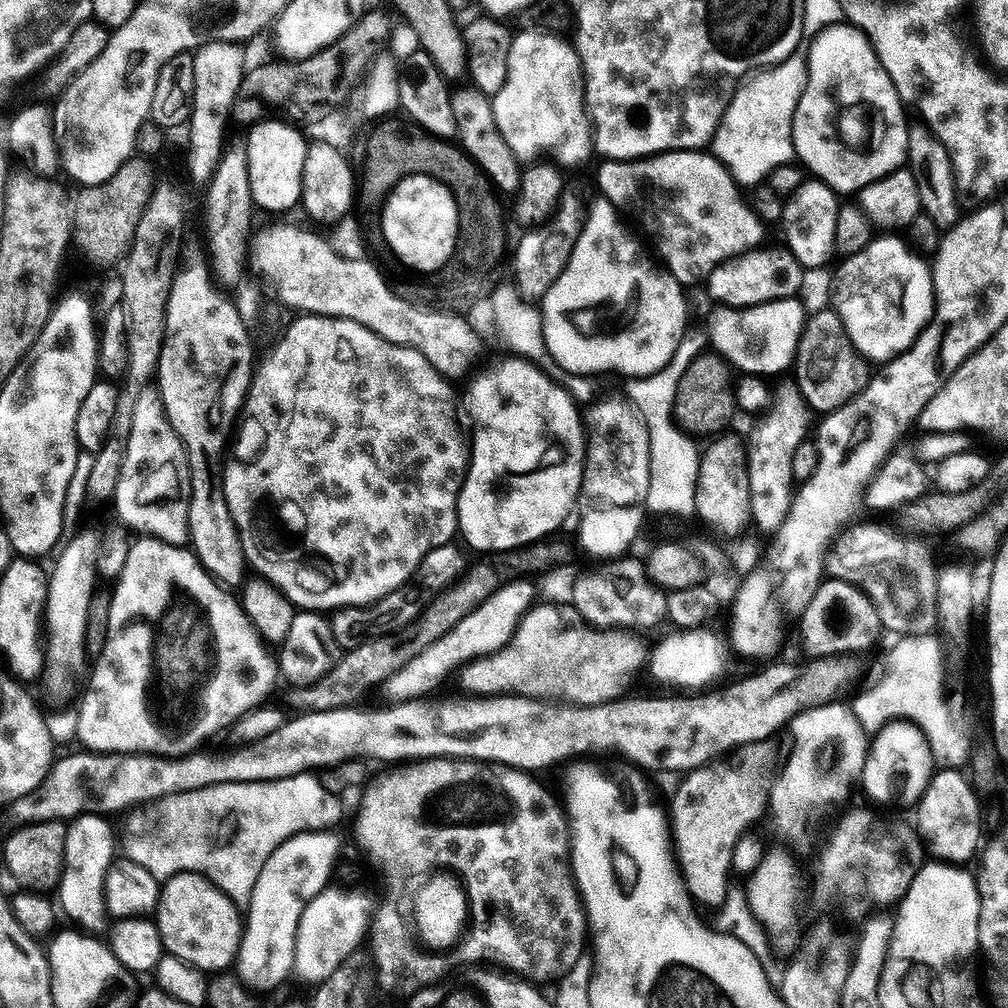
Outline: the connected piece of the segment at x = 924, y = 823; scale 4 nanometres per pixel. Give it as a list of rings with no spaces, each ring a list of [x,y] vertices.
[[[945,767],[933,771],[920,803],[915,805],[914,827],[920,833],[923,847],[929,853],[932,851],[937,861],[964,866],[972,855],[973,857],[977,855],[982,844],[982,839],[980,840],[982,808],[980,812],[978,801],[980,800],[972,781],[963,771]]]

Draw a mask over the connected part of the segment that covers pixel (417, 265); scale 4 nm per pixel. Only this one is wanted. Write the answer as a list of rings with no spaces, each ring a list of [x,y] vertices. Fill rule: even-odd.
[[[407,176],[384,199],[381,230],[401,265],[416,272],[436,272],[453,259],[458,234],[458,210],[448,187],[432,176]]]

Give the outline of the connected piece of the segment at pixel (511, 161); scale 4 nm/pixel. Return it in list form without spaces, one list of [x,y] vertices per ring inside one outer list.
[[[466,84],[464,88],[458,90],[453,89],[451,93],[451,110],[454,112],[456,136],[460,146],[479,165],[481,171],[487,174],[494,188],[502,192],[503,190],[516,191],[519,188],[522,168],[505,139],[496,130],[489,97],[471,84]]]

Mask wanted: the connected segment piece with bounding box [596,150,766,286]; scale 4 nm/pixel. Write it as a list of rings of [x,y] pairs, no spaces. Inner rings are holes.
[[[707,151],[657,152],[639,160],[604,158],[599,162],[599,195],[621,213],[629,212],[648,231],[660,251],[663,267],[681,286],[707,281],[723,260],[749,252],[761,243],[765,222],[749,203],[744,204],[741,189],[723,162]]]

